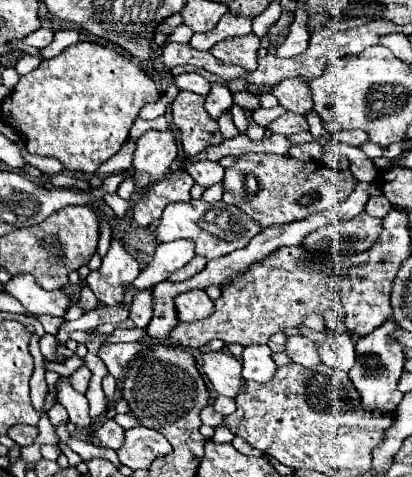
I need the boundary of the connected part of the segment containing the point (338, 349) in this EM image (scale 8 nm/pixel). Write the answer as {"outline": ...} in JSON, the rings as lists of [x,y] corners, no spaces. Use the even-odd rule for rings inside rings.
{"outline":[[[332,332],[332,338],[318,344],[320,364],[332,366],[334,370],[342,370],[346,374],[356,362],[354,354],[354,340],[348,334]]]}

